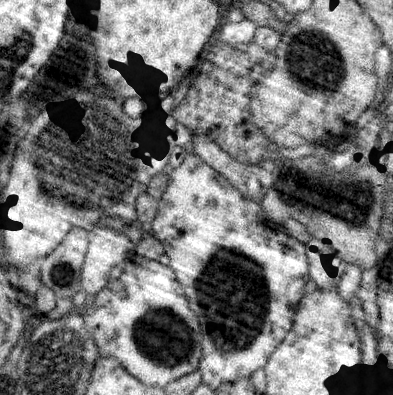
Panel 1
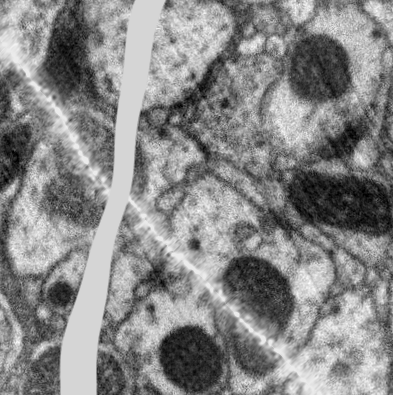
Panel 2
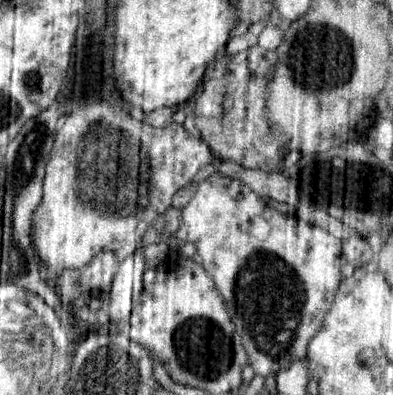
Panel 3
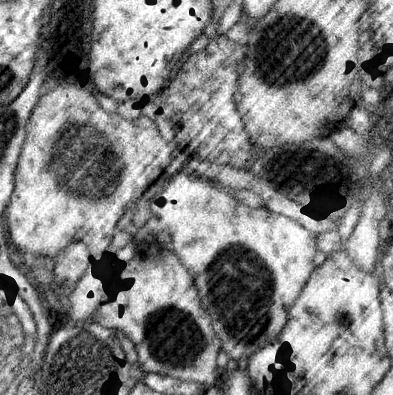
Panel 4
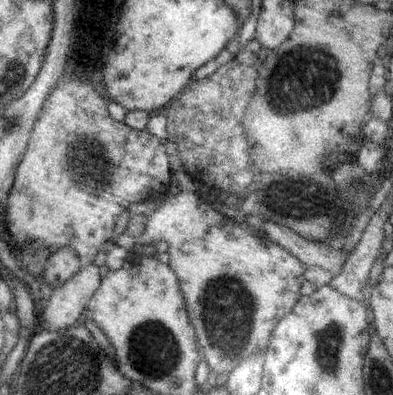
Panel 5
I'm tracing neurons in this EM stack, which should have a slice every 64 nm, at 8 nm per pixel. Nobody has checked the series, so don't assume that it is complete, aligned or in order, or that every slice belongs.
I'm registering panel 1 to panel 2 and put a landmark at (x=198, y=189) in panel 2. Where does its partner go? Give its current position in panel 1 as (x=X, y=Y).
(x=184, y=176)

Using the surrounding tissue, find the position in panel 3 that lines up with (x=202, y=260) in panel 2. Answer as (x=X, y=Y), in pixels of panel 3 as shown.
(x=219, y=252)

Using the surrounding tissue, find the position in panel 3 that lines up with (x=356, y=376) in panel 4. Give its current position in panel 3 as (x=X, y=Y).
(x=384, y=386)

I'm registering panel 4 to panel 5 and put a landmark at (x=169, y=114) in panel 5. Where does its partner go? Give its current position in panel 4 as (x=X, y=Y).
(x=161, y=101)

